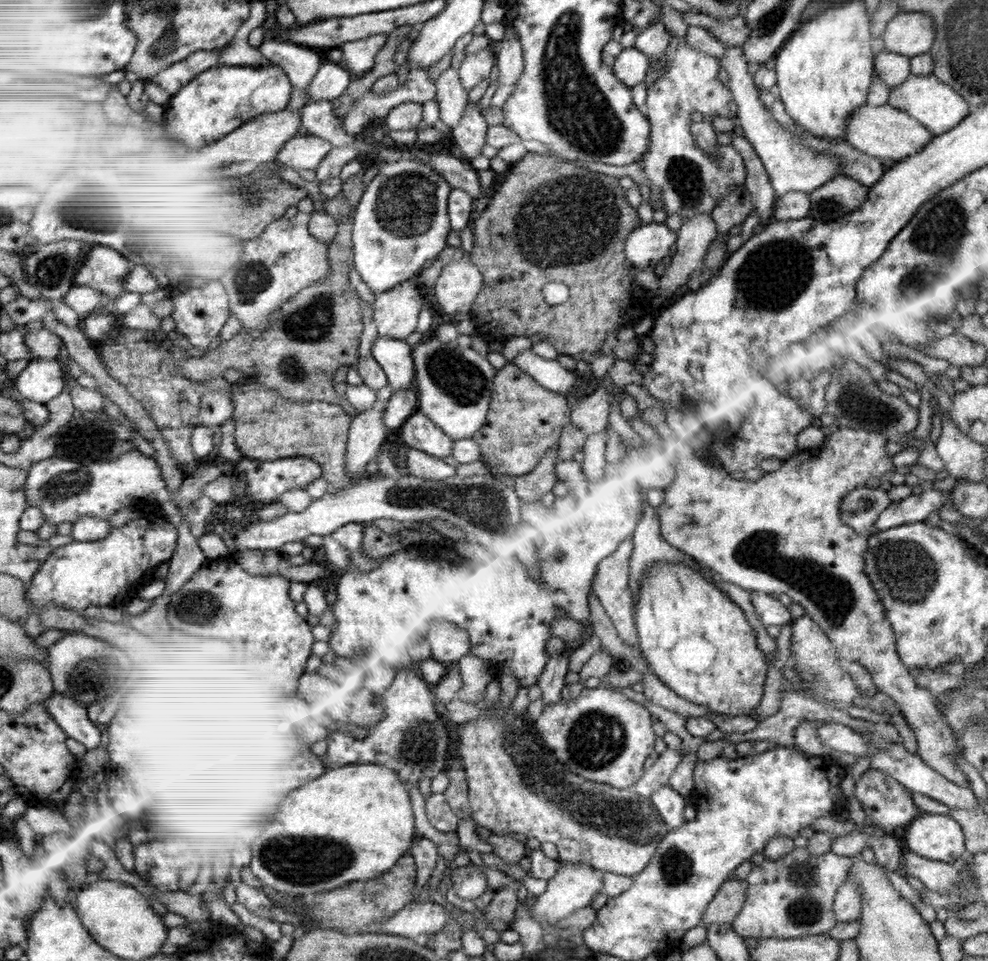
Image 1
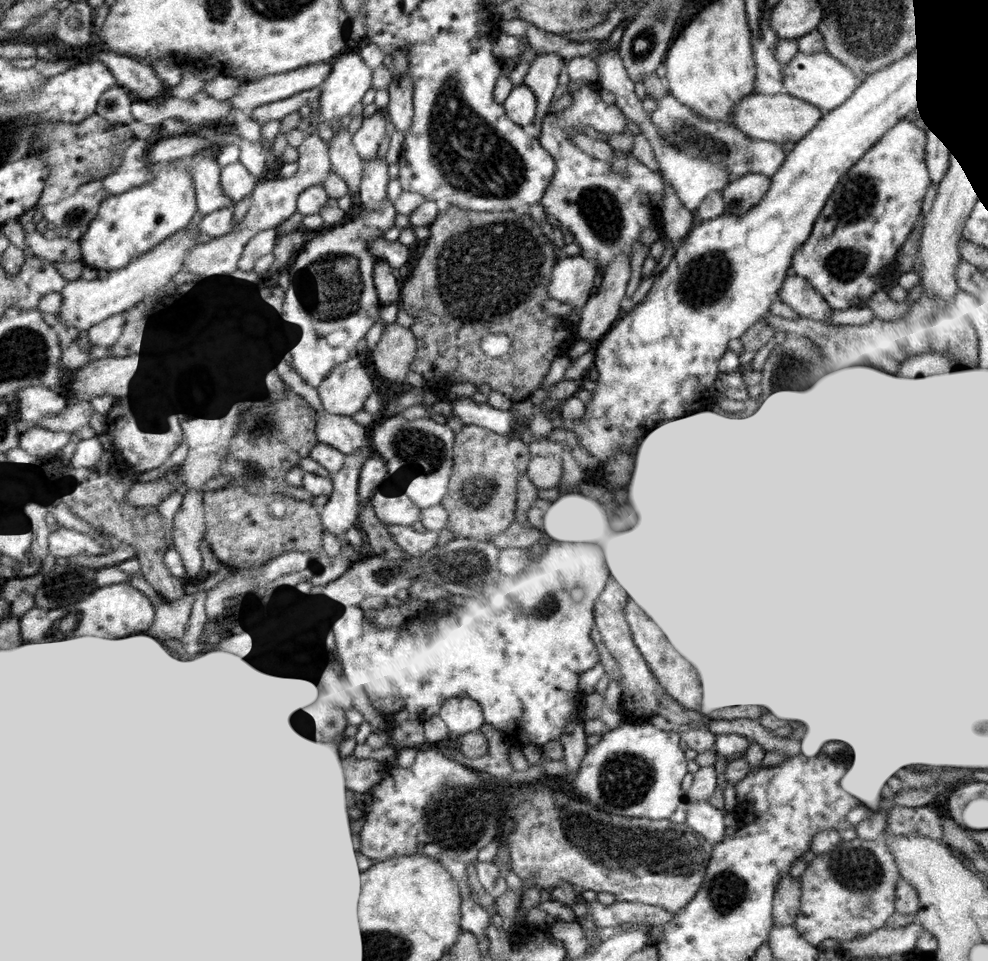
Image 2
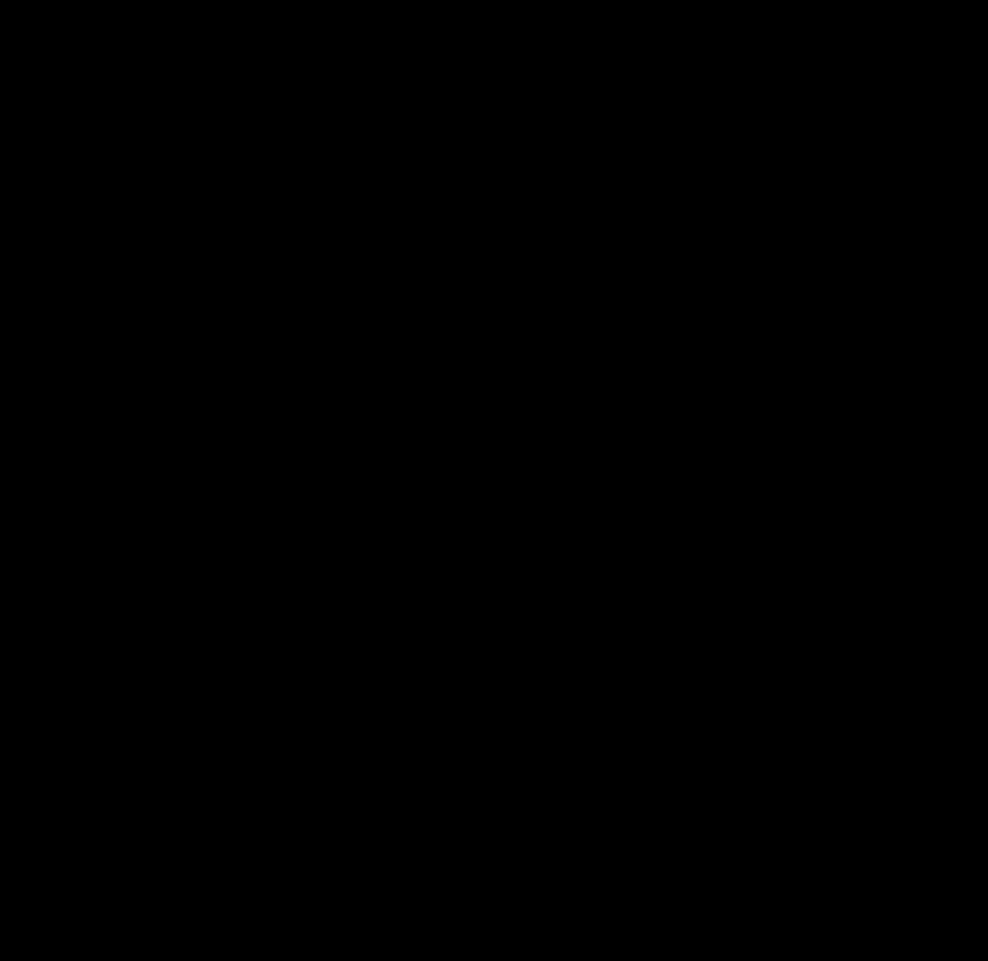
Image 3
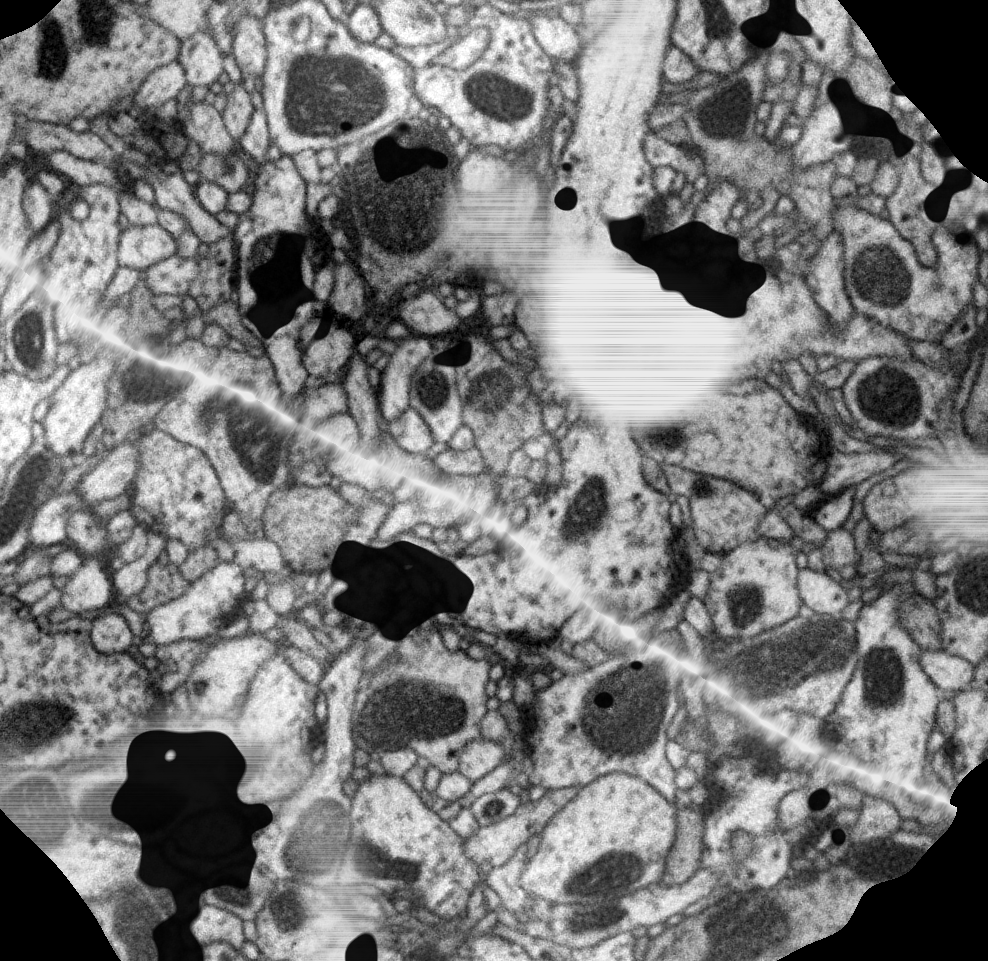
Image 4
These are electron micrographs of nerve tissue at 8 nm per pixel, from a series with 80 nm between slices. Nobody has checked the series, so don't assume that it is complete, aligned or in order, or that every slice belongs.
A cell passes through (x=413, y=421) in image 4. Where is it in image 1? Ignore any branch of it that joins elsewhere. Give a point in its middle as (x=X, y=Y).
(x=419, y=434)

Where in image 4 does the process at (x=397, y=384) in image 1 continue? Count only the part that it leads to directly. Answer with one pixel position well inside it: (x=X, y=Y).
(x=320, y=402)

